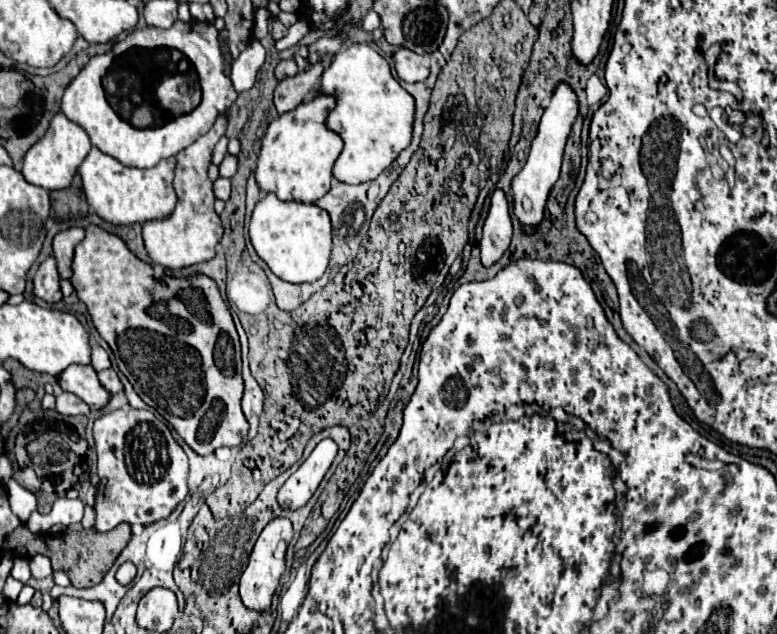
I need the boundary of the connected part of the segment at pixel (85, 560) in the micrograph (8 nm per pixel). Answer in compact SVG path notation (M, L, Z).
M120 523L108 533L100 533L94 527L82 529L74 533L30 533L26 525L20 525L16 531L12 531L4 541L4 557L34 557L34 555L48 555L52 561L54 571L64 571L70 577L70 583L74 587L92 587L104 579L108 569L112 567L114 559L120 555L120 551L130 541L130 525Z

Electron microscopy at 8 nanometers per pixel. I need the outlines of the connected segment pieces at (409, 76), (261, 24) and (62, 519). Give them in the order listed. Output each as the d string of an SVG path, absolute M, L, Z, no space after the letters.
M404 47L394 53L394 69L396 69L398 77L408 83L426 81L430 75L426 59L410 49L404 49Z
M259 7L255 10L253 34L257 40L266 37L269 18L273 18L273 15L265 7Z
M62 497L62 499L56 499L56 501L54 501L52 511L50 511L48 515L54 515L54 519L58 519L58 521L54 521L52 525L60 523L60 525L68 527L68 525L72 525L72 523L80 523L82 513L84 513L84 505L82 505L80 499L66 499L66 497Z

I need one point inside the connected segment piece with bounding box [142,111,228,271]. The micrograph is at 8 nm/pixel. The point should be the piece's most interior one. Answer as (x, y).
(190, 235)

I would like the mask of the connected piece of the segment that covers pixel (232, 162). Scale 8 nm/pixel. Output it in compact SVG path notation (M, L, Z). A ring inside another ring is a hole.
M226 153L224 159L222 159L222 163L220 163L220 175L222 175L222 177L234 177L236 165L238 165L238 157Z

